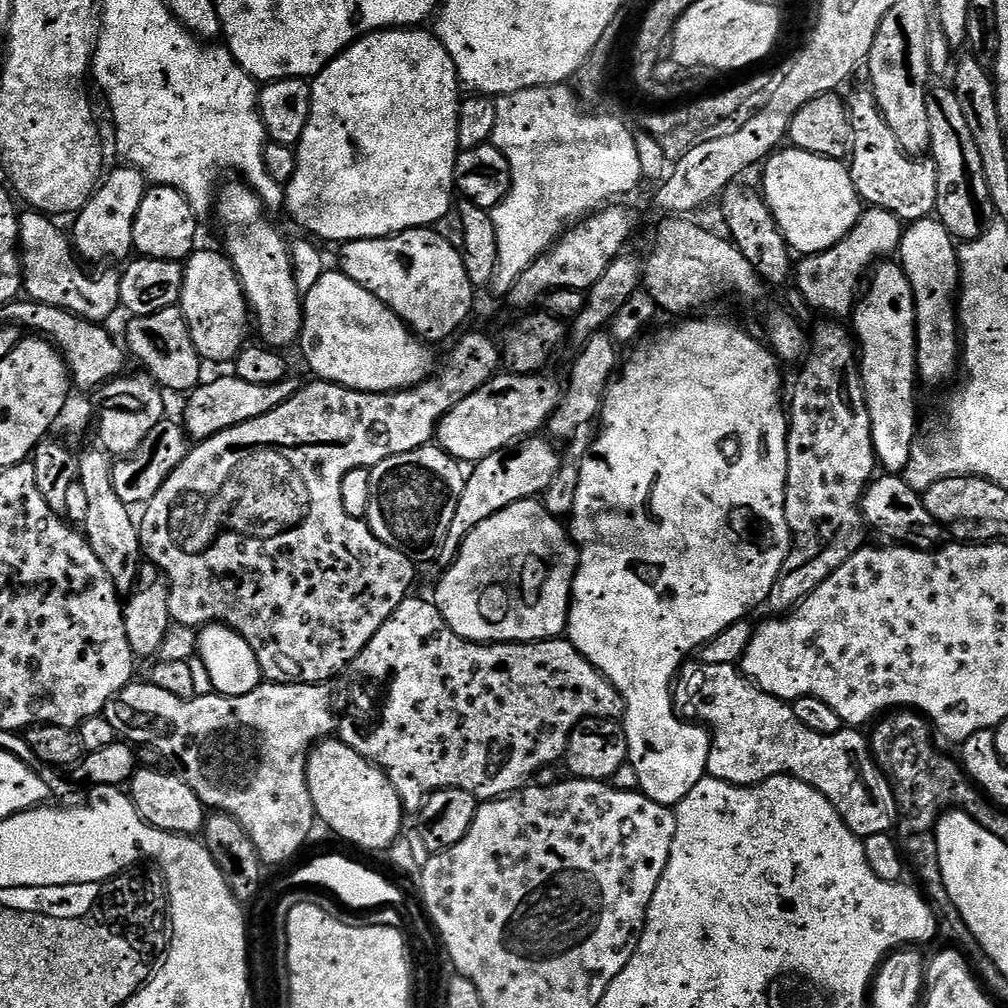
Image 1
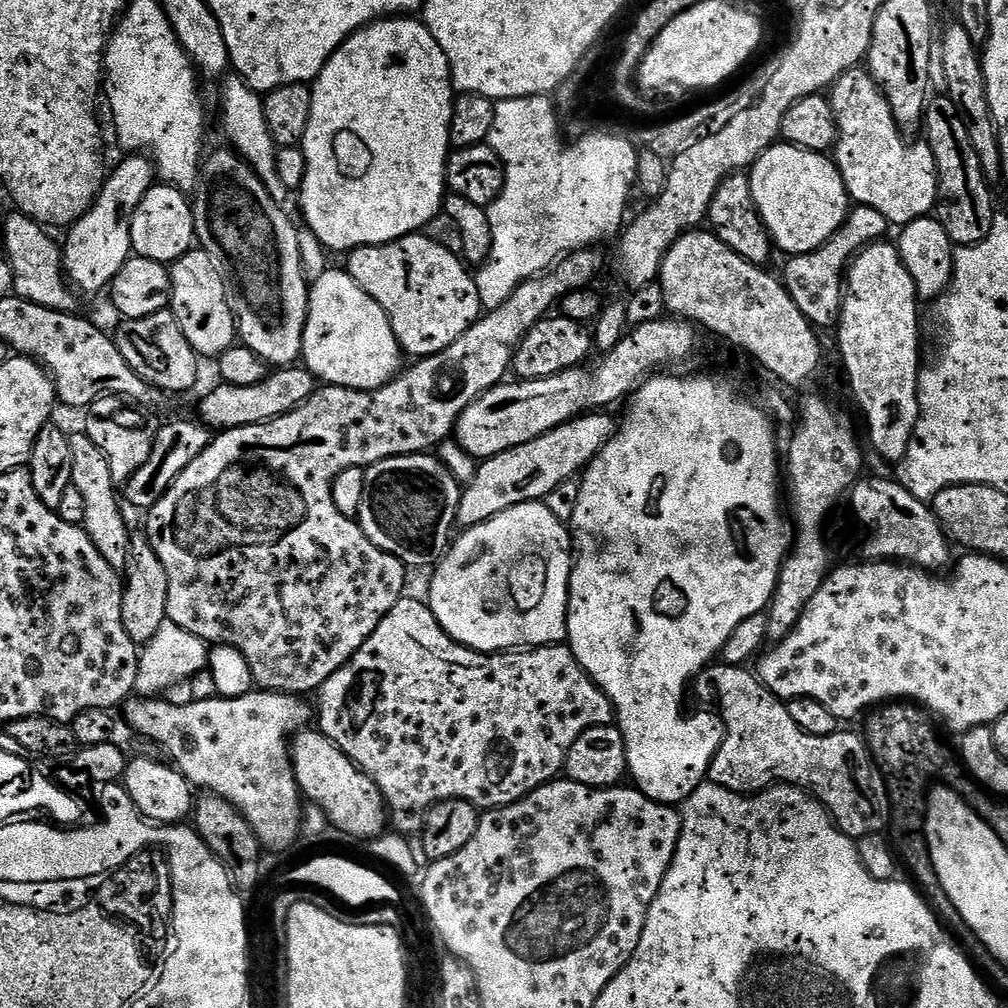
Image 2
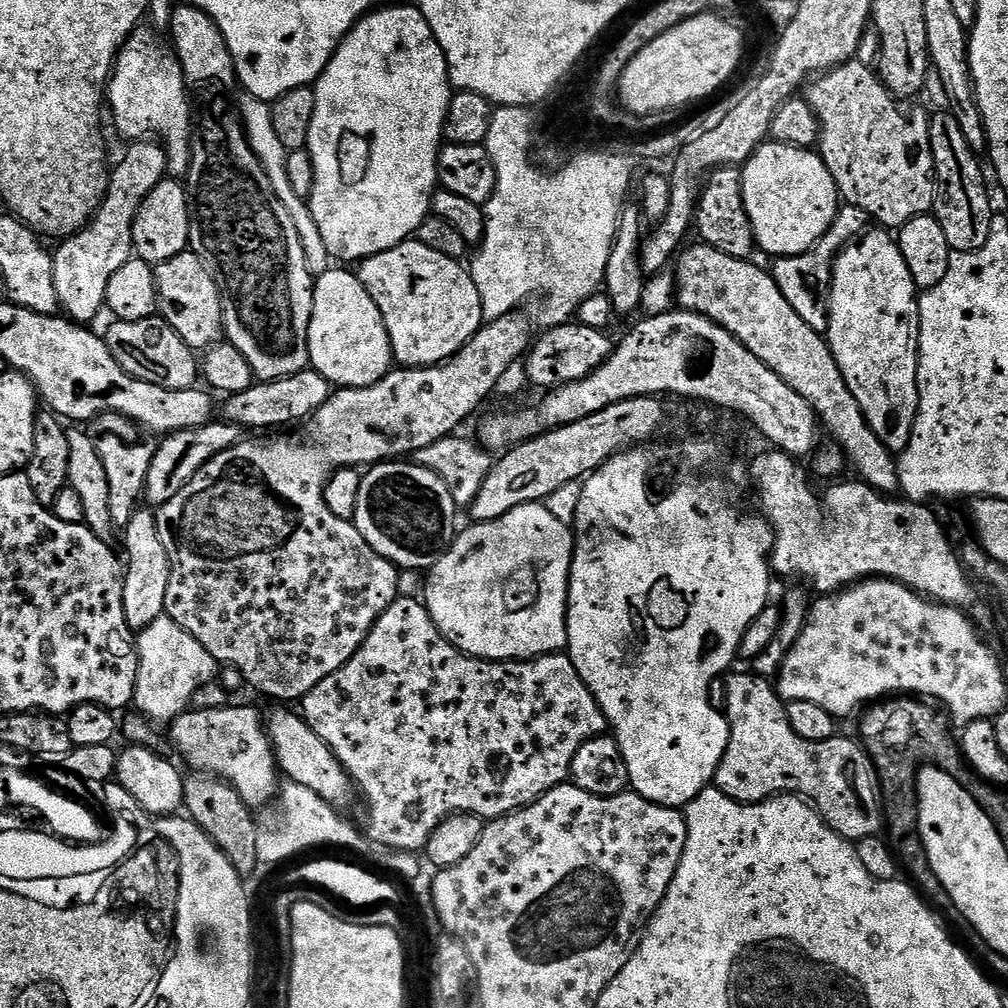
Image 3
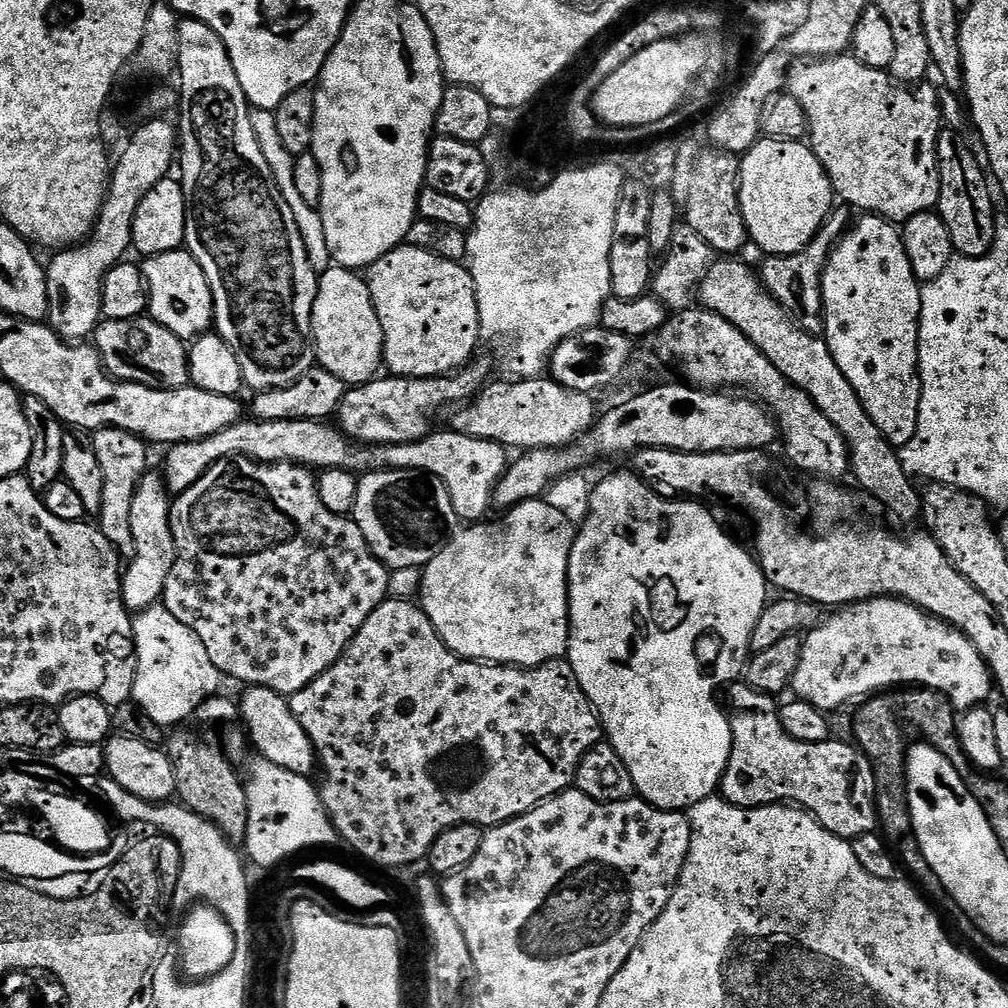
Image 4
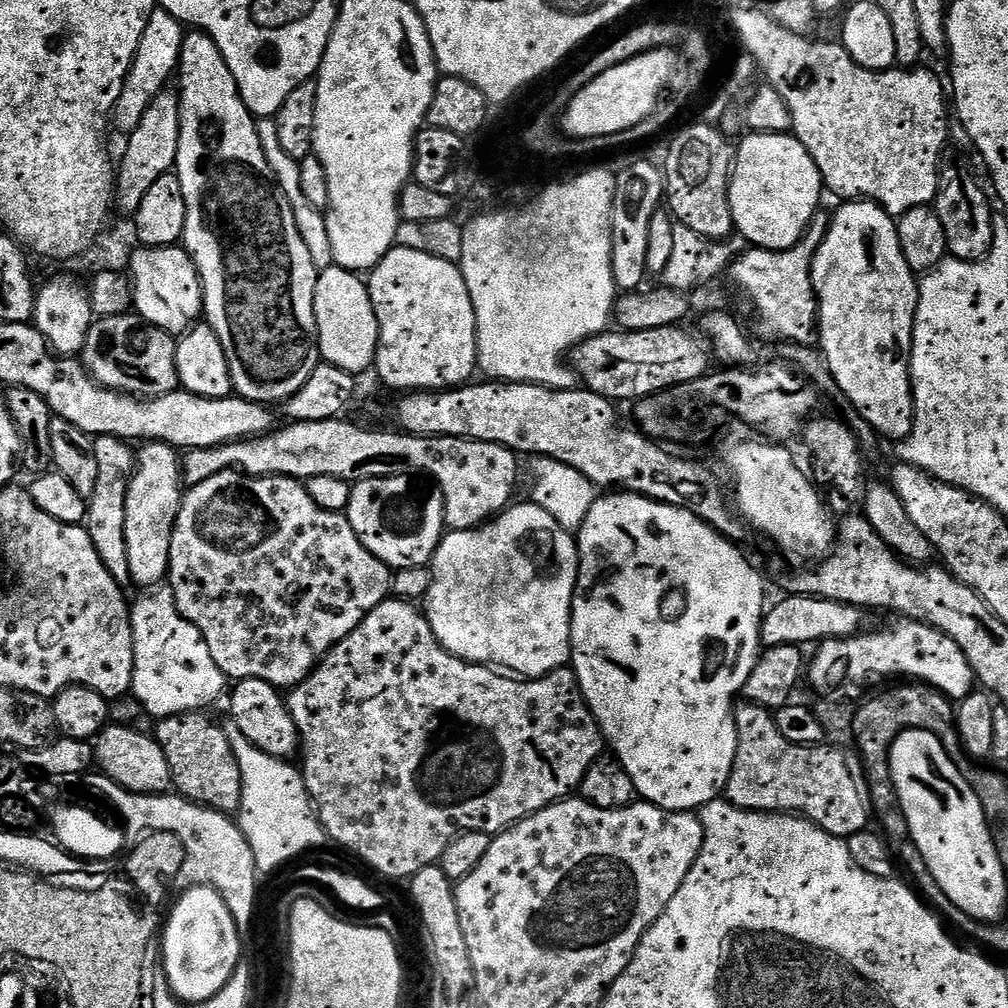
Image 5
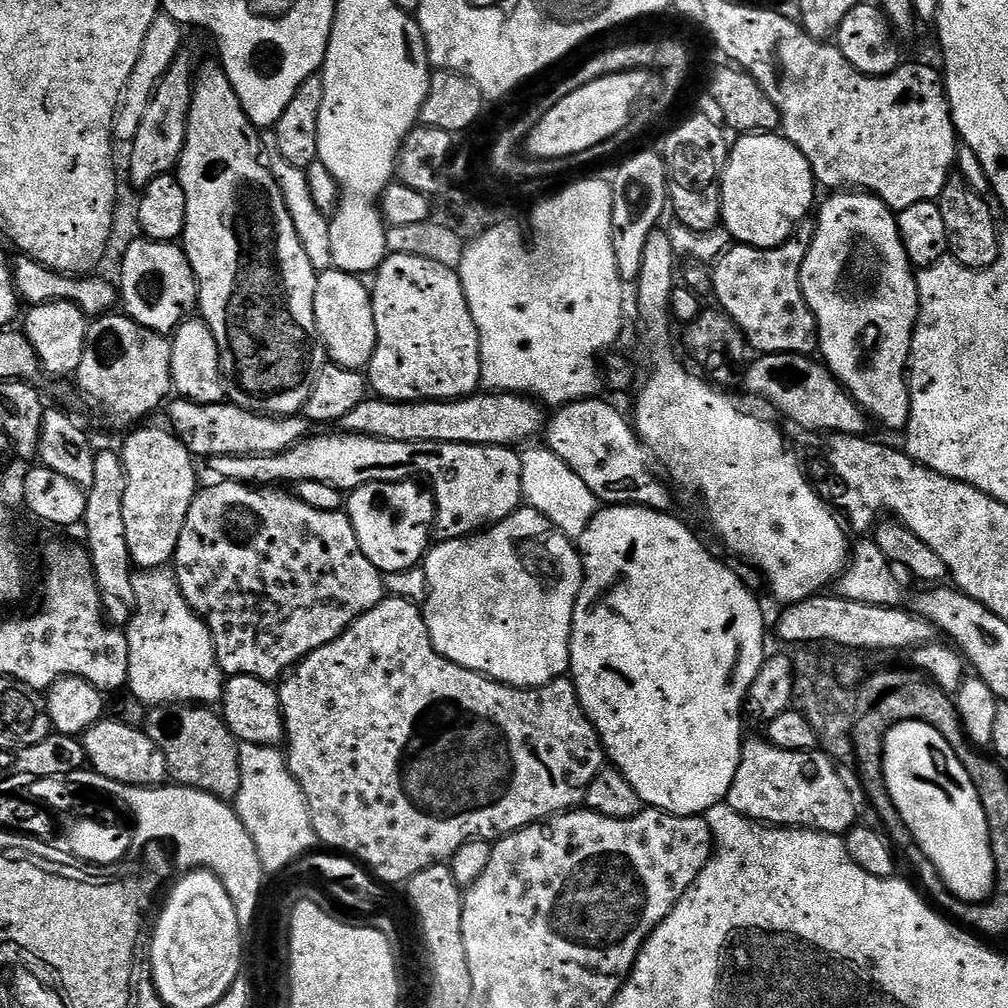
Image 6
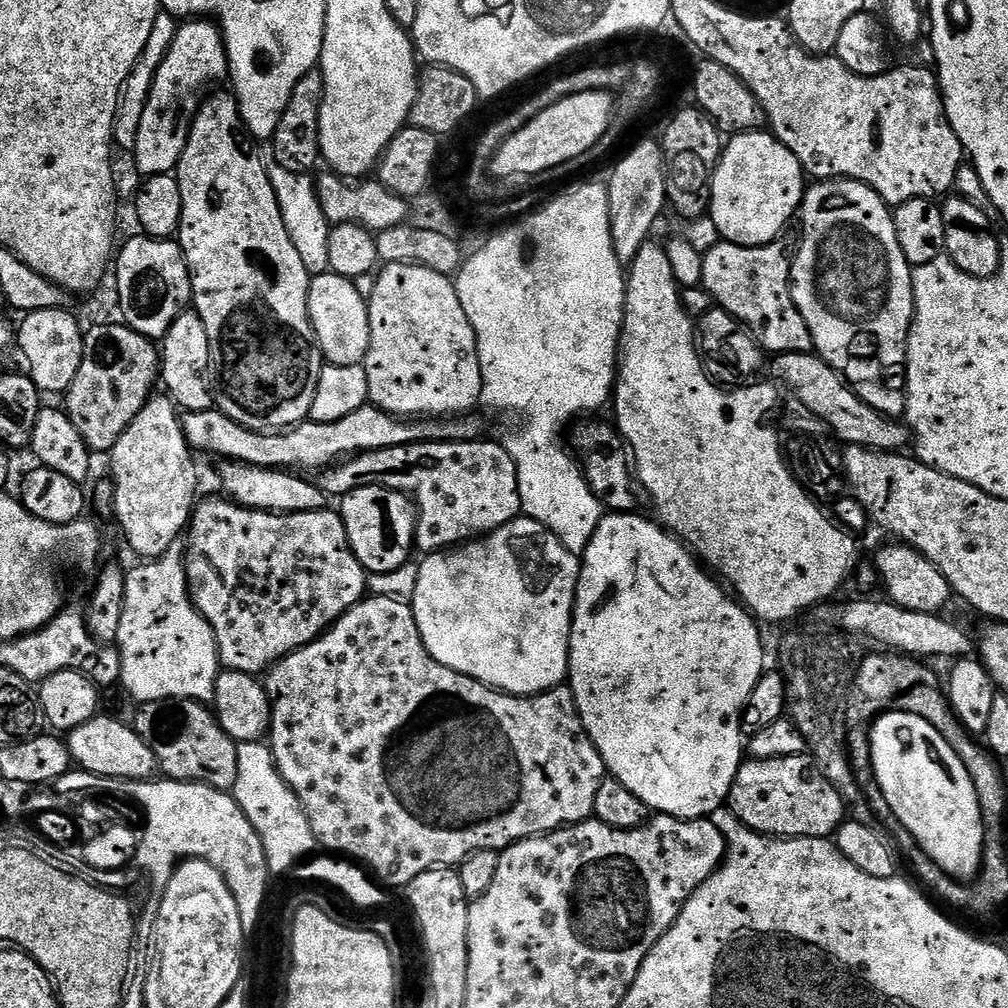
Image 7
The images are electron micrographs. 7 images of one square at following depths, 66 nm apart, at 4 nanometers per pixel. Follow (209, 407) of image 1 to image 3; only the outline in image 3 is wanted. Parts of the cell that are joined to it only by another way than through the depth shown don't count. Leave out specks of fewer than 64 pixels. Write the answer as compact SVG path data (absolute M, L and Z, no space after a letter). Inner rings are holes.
M309 366L298 374L290 374L286 378L278 378L277 380L254 382L246 390L231 393L225 399L228 400L224 404L224 412L228 415L225 417L231 423L239 424L244 430L248 430L248 428L276 428L272 430L280 430L283 429L280 428L283 424L296 424L299 420L307 421L328 401L328 397L332 395L333 391L333 385L329 384L326 378L322 378L322 374L318 374Z

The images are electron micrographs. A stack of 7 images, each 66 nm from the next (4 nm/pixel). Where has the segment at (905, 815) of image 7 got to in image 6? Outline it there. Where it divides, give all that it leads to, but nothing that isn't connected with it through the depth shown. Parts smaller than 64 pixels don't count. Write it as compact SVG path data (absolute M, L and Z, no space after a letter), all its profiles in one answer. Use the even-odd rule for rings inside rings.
M903 720L884 735L882 767L884 785L888 787L892 805L903 818L904 826L910 830L915 847L924 851L928 863L935 866L948 891L968 904L987 901L996 890L996 863L990 846L986 810L982 810L982 802L978 798L978 790L974 790L974 782L970 782L970 774L966 774L954 750L950 750L950 742L946 742L946 738L942 738L942 734L926 722Z

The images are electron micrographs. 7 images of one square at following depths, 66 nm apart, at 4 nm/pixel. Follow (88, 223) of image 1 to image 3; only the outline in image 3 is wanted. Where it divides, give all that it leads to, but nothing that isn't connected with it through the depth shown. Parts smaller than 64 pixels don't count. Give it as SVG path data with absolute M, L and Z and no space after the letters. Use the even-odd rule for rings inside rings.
M145 138L127 145L124 157L120 161L115 161L108 178L108 192L104 196L104 201L100 204L100 209L93 216L92 221L83 230L76 232L73 236L67 237L60 249L55 249L52 257L52 269L54 270L54 290L58 294L60 312L67 316L69 320L75 320L77 324L85 326L91 325L92 319L99 314L100 308L105 307L106 286L110 286L110 278L126 266L128 260L133 259L132 251L132 231L134 230L134 218L136 212L142 206L142 202L158 186L160 181L165 179L168 172L168 153L164 151L163 143L153 142Z

